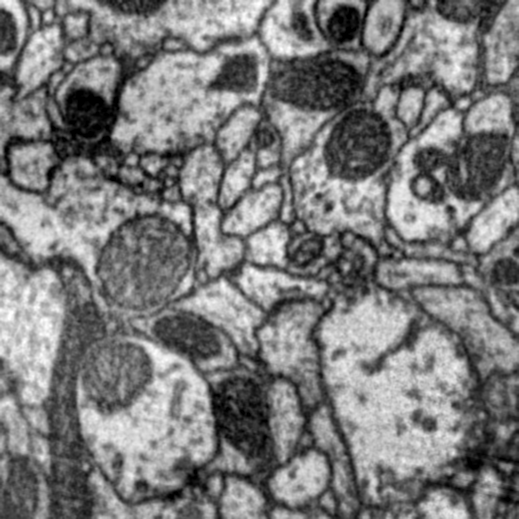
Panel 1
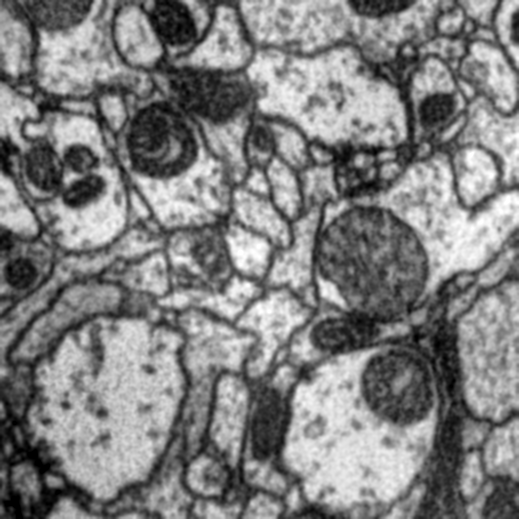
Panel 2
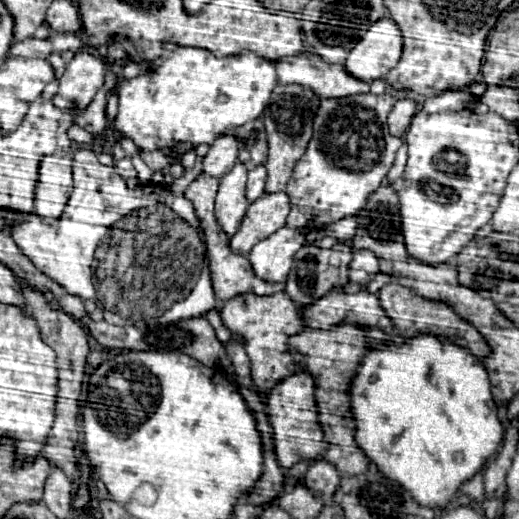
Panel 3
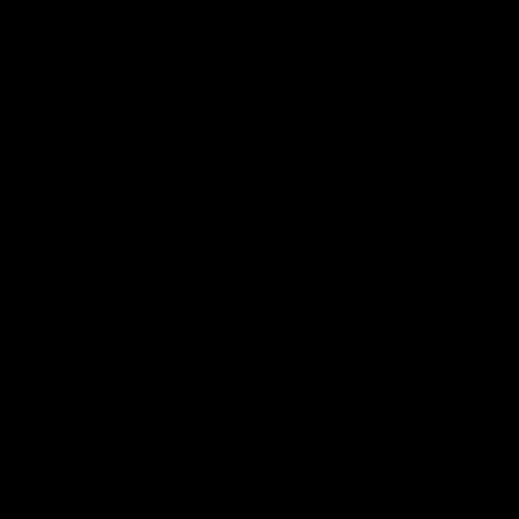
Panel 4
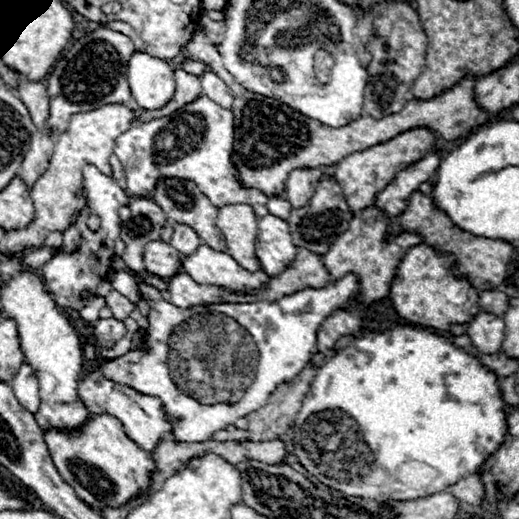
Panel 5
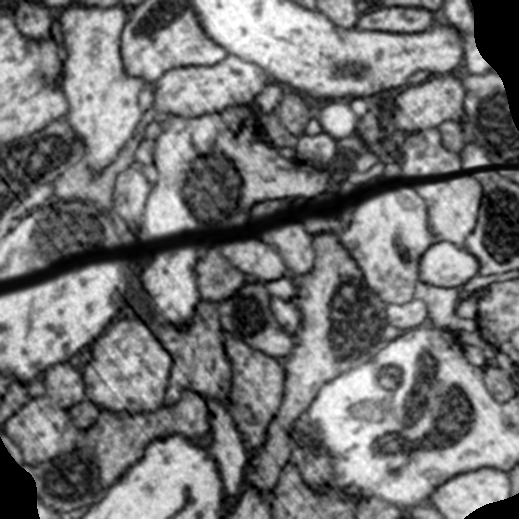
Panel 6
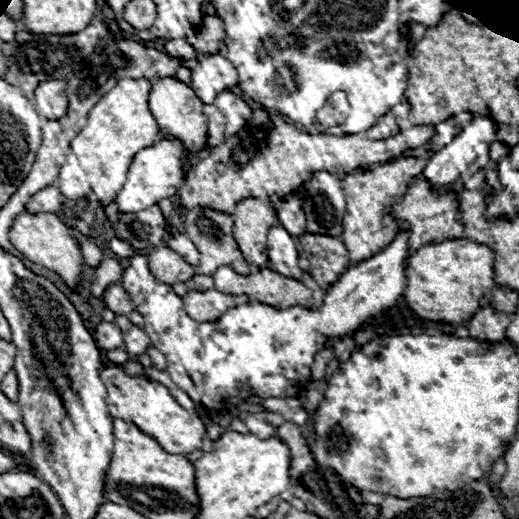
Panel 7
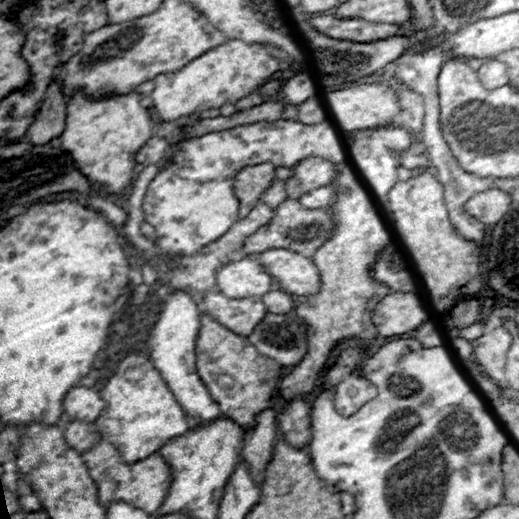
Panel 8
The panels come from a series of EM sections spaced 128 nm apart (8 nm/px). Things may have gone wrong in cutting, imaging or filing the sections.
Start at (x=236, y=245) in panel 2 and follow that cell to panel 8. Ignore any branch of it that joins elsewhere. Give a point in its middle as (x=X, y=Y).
(x=239, y=279)

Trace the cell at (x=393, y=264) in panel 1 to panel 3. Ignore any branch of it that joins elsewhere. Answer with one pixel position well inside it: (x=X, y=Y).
(x=365, y=264)

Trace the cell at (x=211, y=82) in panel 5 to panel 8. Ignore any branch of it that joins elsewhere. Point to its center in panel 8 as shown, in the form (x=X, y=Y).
(x=399, y=314)

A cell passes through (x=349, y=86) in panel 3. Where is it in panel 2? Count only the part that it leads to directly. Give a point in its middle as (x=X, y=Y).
(x=223, y=51)

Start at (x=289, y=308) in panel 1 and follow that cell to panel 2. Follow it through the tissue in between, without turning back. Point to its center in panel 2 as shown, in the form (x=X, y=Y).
(x=211, y=347)

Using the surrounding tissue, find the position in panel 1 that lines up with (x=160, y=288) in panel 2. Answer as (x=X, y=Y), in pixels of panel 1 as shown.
(x=358, y=288)

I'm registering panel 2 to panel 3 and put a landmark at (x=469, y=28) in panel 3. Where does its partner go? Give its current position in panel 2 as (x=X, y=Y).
(x=49, y=28)

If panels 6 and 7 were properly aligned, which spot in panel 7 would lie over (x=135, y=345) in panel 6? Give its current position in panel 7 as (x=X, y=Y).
(x=416, y=296)

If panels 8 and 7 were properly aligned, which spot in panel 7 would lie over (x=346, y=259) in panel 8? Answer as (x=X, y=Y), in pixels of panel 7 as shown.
(x=218, y=195)

